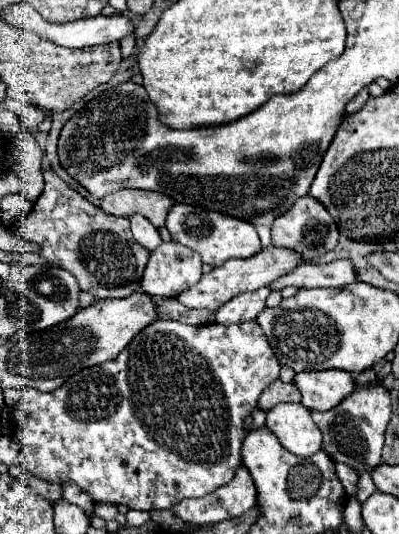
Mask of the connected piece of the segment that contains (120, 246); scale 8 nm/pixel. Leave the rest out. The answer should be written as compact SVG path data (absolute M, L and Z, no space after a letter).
M53 169L43 171L43 175L43 193L31 211L19 221L21 239L39 245L37 255L45 259L47 265L71 271L79 283L79 289L91 293L95 299L129 297L139 291L139 281L149 251L133 239L129 219L103 213L99 207L71 189Z

